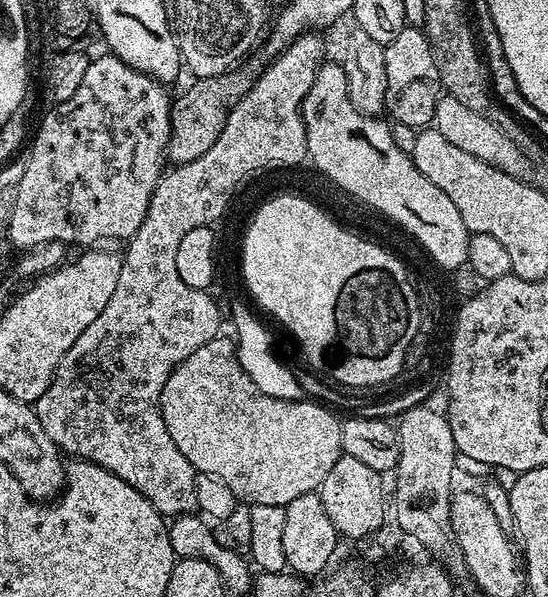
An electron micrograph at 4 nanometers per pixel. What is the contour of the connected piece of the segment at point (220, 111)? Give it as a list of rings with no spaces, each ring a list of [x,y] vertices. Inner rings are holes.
[[[250,56],[244,64],[228,73],[194,80],[192,82],[194,85],[178,101],[176,98],[172,102],[173,118],[171,119],[167,157],[173,165],[191,163],[213,146],[215,139],[219,139],[235,103],[239,103],[239,99],[261,76],[266,64],[266,58]]]

